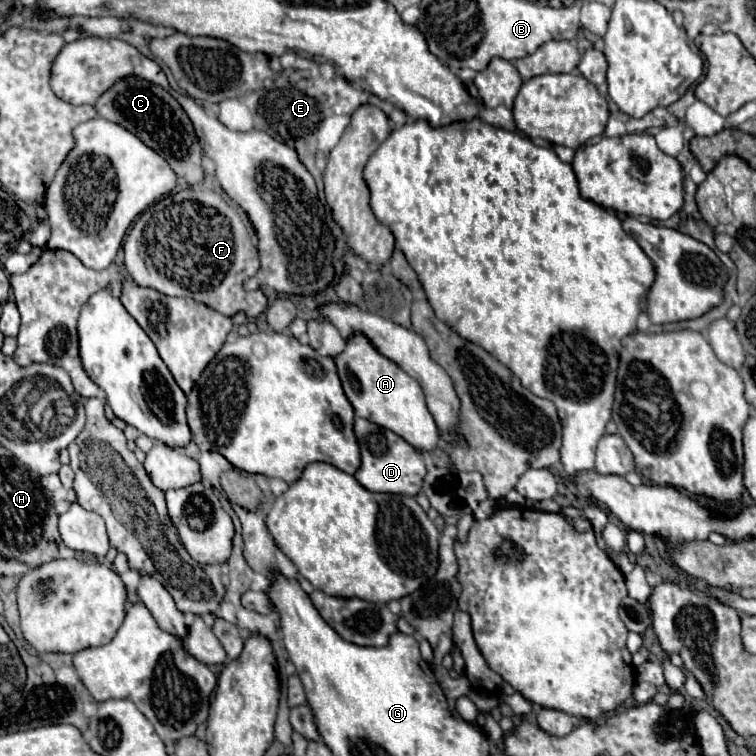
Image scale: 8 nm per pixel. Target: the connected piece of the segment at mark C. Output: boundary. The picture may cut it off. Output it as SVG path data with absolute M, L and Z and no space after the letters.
M128 77L118 81L112 89L108 89L98 101L96 111L100 117L114 121L134 133L138 139L142 139L150 149L154 149L158 155L162 155L168 165L174 169L178 177L184 177L192 187L200 185L204 181L204 169L202 169L202 147L198 143L198 137L194 133L194 127L180 107L180 103L162 87L148 83L138 77Z

